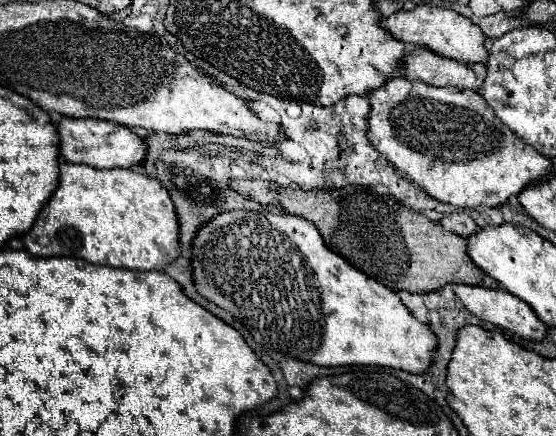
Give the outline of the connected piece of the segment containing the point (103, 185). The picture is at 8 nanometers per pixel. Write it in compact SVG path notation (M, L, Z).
M60 164L60 184L48 204L42 208L30 232L22 236L26 250L34 256L72 256L92 264L132 270L164 270L180 256L180 222L174 202L156 178L144 176L134 170L112 168L98 170L86 164Z

